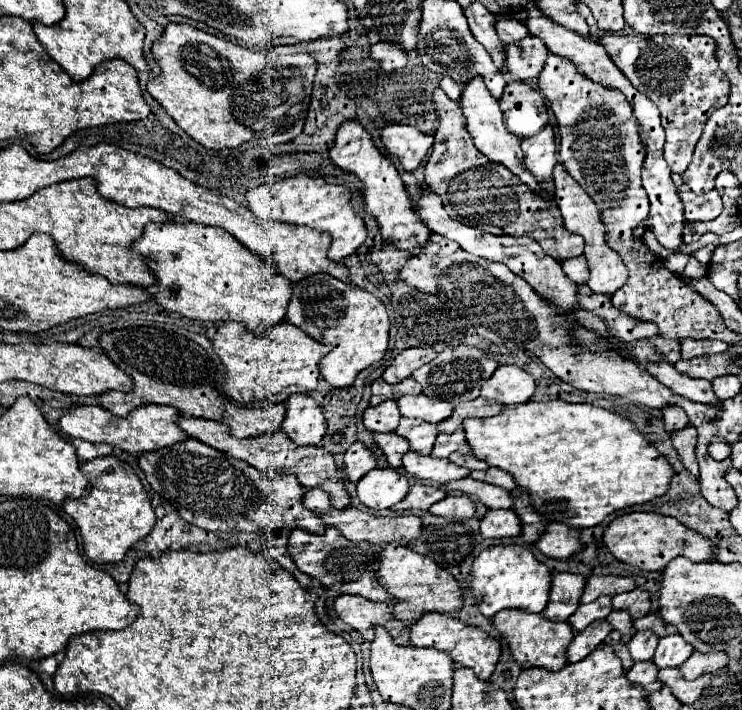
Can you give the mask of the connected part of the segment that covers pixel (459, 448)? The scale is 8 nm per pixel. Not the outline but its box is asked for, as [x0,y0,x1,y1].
[431,430,471,458]

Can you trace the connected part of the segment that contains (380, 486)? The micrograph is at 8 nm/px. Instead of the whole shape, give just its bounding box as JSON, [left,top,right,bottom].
[357,468,409,510]

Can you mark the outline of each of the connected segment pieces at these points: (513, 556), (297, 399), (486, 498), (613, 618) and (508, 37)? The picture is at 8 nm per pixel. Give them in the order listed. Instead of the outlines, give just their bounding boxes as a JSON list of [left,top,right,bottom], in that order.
[[471,544,551,618],[283,394,327,444],[445,478,513,508],[607,610,635,644],[495,18,529,46]]

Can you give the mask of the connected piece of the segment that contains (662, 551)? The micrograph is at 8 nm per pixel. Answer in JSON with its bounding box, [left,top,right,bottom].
[603,512,717,572]

